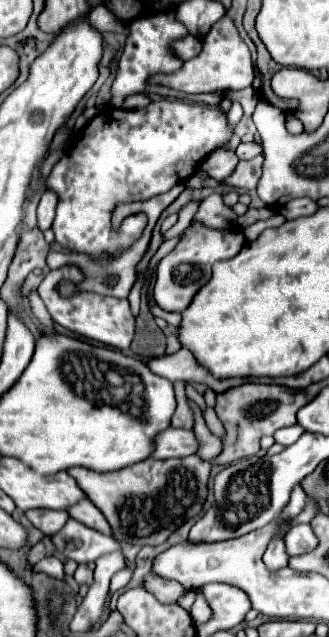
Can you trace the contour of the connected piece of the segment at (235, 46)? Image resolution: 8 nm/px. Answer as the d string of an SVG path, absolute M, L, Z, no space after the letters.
M223 16L203 38L203 50L197 58L187 60L183 68L173 74L153 74L149 78L149 84L161 84L187 94L201 94L217 90L241 90L251 86L253 79L254 69L250 51L239 38L233 20L229 16Z

